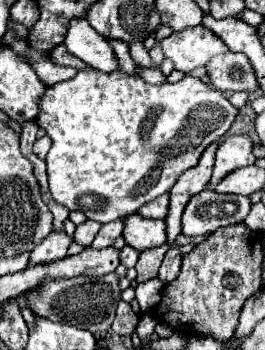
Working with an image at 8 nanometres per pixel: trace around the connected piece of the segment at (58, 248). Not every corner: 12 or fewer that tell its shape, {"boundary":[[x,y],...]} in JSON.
{"boundary":[[52,231],[30,252],[28,266],[62,259],[72,237]]}

